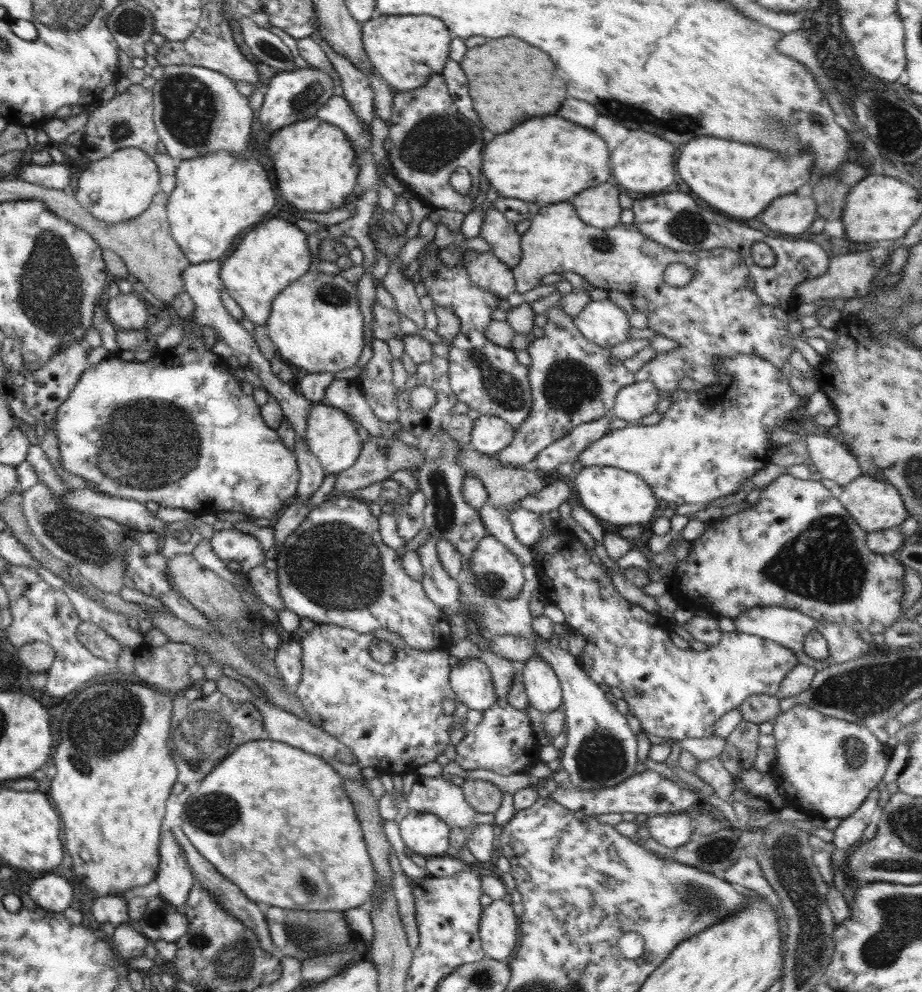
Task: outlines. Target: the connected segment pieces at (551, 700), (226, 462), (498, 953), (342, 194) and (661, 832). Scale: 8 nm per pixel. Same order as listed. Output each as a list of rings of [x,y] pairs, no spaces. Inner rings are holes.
[[[538,657],[521,664],[521,683],[532,708],[544,713],[561,710],[563,692],[555,670]]]
[[[166,311],[171,316],[170,331],[178,328],[187,328],[185,337],[178,345],[169,349],[159,349],[154,356],[145,362],[123,360],[119,355],[107,355],[97,364],[88,365],[82,372],[76,386],[68,398],[58,407],[56,412],[54,431],[60,449],[60,462],[62,468],[72,474],[80,476],[86,483],[94,487],[99,493],[110,497],[132,500],[146,505],[147,502],[156,502],[162,507],[184,509],[196,515],[214,512],[245,512],[255,518],[267,518],[274,521],[278,514],[285,508],[285,501],[297,497],[300,470],[296,461],[294,449],[290,450],[280,441],[280,437],[271,427],[266,426],[261,415],[260,405],[254,401],[252,395],[247,395],[234,379],[230,366],[225,360],[216,355],[211,348],[205,345],[203,334],[193,325],[192,319],[180,319],[171,311]]]
[[[493,900],[483,908],[480,918],[480,939],[485,957],[508,963],[519,937],[519,918],[512,904]]]
[[[314,117],[283,126],[272,133],[268,150],[274,162],[277,189],[298,210],[327,212],[340,208],[357,187],[357,152],[344,132],[329,122]]]
[[[690,812],[647,816],[640,818],[639,825],[645,826],[650,831],[651,838],[668,848],[682,846],[694,836]]]

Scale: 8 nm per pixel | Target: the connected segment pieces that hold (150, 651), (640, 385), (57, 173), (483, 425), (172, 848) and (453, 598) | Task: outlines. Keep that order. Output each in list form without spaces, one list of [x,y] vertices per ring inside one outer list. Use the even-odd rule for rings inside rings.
[[[168,641],[162,646],[144,642],[135,651],[135,673],[144,684],[165,692],[179,695],[195,685],[188,670],[196,664],[195,648],[190,643]]]
[[[635,381],[619,390],[611,413],[629,424],[637,424],[640,418],[657,410],[660,400],[660,390],[652,382]]]
[[[53,162],[49,165],[35,165],[31,163],[21,167],[18,172],[18,178],[32,184],[45,186],[46,188],[63,190],[70,185],[70,180],[72,180],[70,165],[66,163],[56,164]]]
[[[482,414],[473,421],[470,444],[486,457],[497,456],[514,441],[514,429],[500,417]]]
[[[165,831],[159,846],[159,869],[156,884],[159,897],[174,907],[182,907],[187,901],[191,888],[196,884],[195,876],[187,867],[186,859],[172,831]]]
[[[432,537],[417,548],[417,554],[424,567],[422,586],[426,596],[441,609],[455,611],[461,595],[460,586],[446,574],[437,555],[437,540]]]

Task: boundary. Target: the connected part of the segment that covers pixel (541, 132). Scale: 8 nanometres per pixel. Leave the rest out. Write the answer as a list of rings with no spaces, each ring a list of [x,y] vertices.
[[[538,116],[538,118],[526,120],[518,126],[514,126],[506,134],[498,134],[494,140],[488,142],[488,146],[484,148],[484,154],[482,154],[484,166],[482,166],[481,174],[490,180],[489,184],[494,186],[500,196],[528,200],[528,203],[535,202],[542,207],[565,202],[566,198],[570,198],[572,194],[578,194],[606,182],[610,178],[611,170],[608,168],[608,160],[610,160],[608,154],[610,152],[608,152],[604,140],[596,132],[592,132],[584,126],[576,126],[574,122],[568,122],[564,118]]]

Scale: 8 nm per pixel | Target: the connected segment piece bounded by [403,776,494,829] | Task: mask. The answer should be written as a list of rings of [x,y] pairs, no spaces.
[[[418,776],[403,810],[435,814],[450,829],[468,828],[479,824],[493,824],[493,814],[476,812],[466,799],[462,789],[440,777]]]

